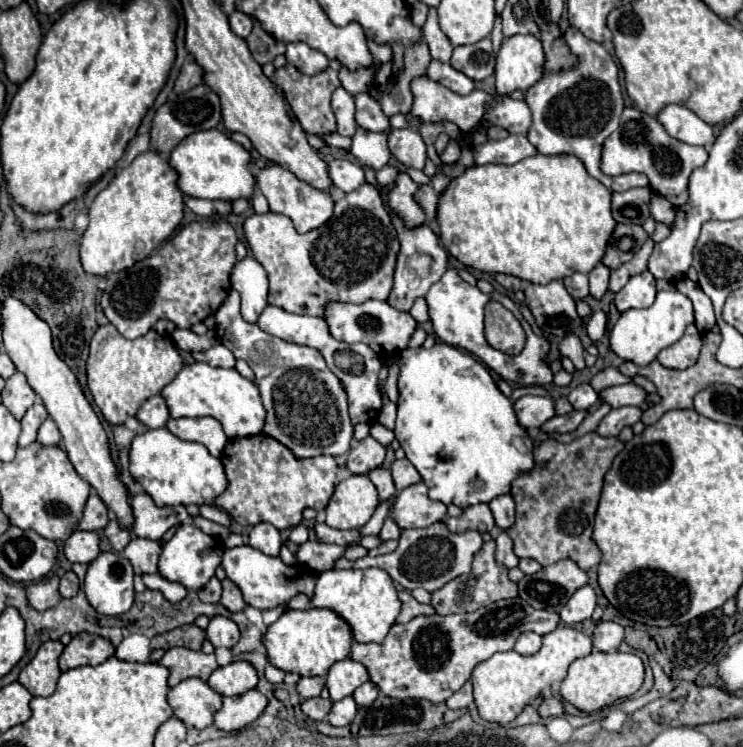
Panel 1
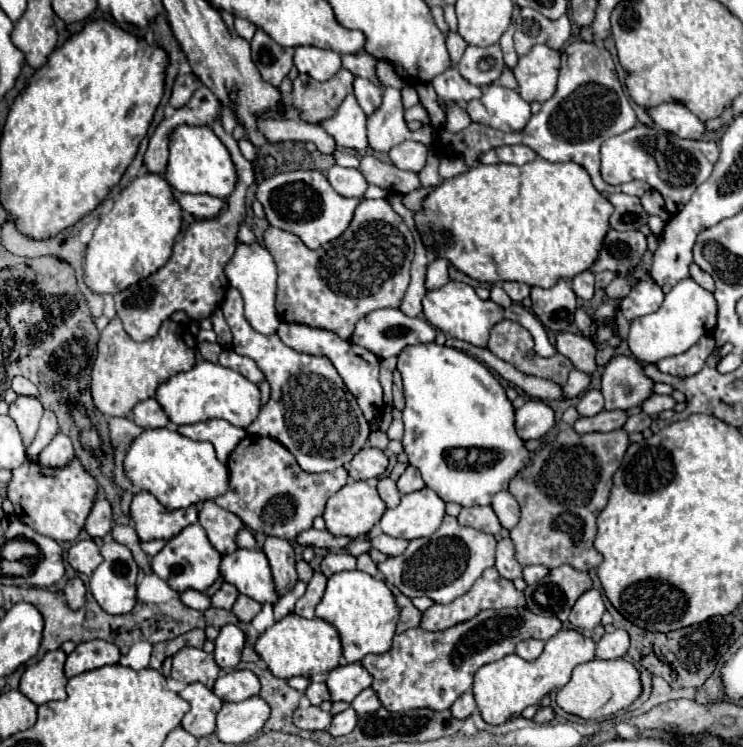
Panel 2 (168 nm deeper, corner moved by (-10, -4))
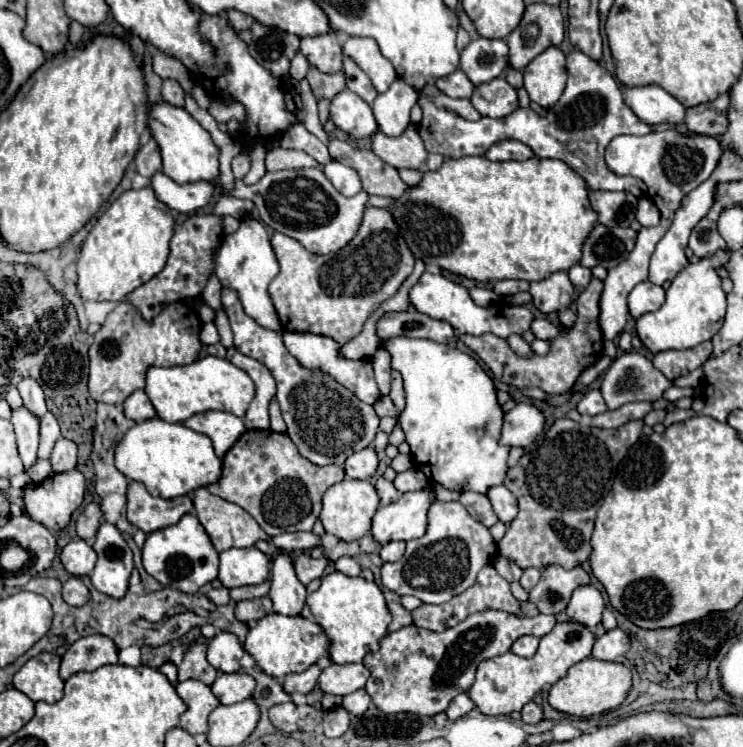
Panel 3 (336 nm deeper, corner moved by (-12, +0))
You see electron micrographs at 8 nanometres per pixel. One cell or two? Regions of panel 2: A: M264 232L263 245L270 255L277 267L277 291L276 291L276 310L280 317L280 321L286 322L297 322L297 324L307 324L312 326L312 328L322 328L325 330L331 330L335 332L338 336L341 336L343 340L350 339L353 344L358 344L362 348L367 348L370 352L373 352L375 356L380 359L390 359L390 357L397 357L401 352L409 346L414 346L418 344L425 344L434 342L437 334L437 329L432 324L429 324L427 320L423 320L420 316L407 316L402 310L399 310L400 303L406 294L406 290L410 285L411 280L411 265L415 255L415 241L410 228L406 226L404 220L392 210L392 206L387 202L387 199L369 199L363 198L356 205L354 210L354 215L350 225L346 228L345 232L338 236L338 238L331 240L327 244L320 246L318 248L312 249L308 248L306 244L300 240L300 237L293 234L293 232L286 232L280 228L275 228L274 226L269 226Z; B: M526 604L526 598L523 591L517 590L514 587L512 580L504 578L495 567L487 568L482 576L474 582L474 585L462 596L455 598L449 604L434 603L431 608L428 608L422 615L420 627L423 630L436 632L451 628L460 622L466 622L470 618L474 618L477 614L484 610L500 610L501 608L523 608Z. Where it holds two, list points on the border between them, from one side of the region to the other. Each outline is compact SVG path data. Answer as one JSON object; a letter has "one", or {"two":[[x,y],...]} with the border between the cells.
{"A":{"two":[[398,308],[380,307],[370,311],[353,326],[349,338]]},"B":"one"}

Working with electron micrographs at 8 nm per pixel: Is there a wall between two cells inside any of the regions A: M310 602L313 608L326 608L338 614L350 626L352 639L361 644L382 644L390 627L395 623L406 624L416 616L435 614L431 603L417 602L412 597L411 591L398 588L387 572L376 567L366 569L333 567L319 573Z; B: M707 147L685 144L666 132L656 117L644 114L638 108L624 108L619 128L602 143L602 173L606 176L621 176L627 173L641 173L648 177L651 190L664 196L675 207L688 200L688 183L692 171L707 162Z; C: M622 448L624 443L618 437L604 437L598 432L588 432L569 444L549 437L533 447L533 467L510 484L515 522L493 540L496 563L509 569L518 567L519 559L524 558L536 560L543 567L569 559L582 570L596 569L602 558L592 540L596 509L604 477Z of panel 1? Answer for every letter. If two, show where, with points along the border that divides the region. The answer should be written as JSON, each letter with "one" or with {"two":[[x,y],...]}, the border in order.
{"A":{"two":[[398,588],[396,593],[401,606],[395,622]]},"B":"one","C":{"two":[[505,530],[511,539],[512,549],[518,559]]}}

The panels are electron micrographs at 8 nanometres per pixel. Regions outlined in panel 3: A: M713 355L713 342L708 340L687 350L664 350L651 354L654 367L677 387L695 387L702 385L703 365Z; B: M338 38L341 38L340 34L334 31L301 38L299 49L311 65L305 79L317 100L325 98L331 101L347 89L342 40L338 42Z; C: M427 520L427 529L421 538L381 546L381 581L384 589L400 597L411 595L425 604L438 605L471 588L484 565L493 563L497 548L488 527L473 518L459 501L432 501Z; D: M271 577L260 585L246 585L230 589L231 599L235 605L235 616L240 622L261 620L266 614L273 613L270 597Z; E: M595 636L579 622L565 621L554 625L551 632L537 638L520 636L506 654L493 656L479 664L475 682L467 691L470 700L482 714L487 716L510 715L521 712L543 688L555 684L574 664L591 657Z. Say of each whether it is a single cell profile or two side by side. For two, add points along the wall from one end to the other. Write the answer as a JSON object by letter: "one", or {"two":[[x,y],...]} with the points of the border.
{"A":{"two":[[702,367],[698,366],[685,375],[680,375],[672,380]]},"B":{"two":[[311,66],[313,65],[326,73],[342,71]]},"C":{"two":[[407,543],[403,554],[396,561],[383,563]]},"D":{"two":[[266,595],[241,599],[234,603]]},"E":{"two":[[540,638],[535,652],[529,657],[516,655],[510,651]]}}

